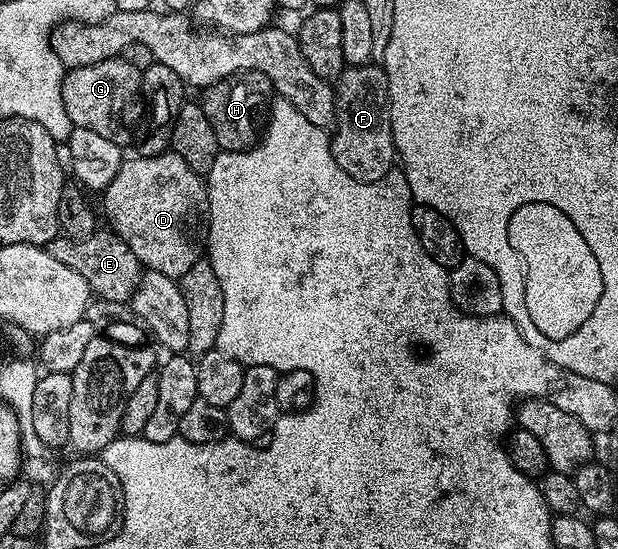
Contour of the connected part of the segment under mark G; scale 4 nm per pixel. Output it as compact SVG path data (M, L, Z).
M122 57L106 59L93 65L70 68L63 76L61 97L65 105L65 113L76 127L93 129L93 133L101 133L101 137L109 137L109 141L127 145L131 135L122 123L123 110L127 102L141 91L141 72L133 69Z

